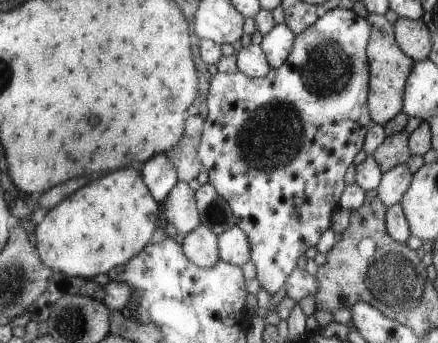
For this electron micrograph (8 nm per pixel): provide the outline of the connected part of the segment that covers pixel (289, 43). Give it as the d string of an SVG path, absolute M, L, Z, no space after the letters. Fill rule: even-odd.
M284 22L276 24L269 34L262 36L260 47L272 68L279 68L285 64L296 38L294 31Z

